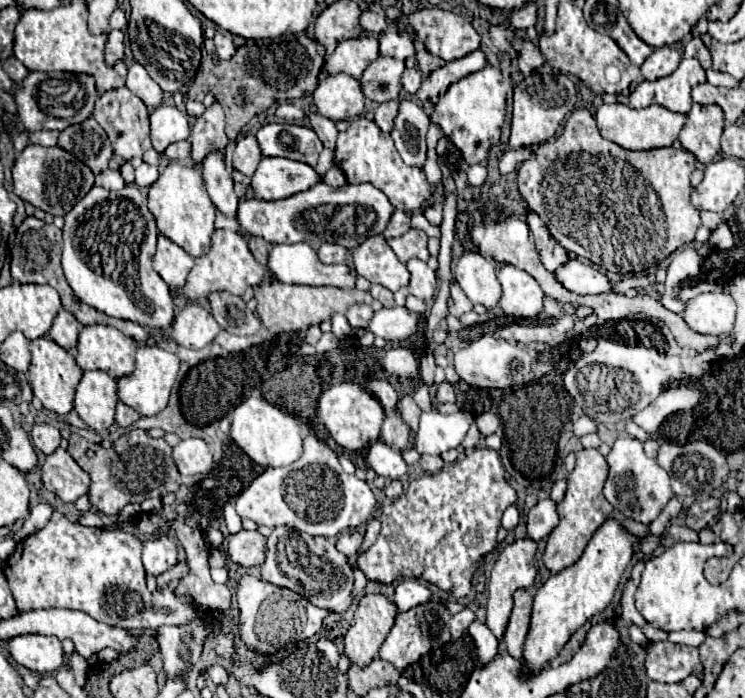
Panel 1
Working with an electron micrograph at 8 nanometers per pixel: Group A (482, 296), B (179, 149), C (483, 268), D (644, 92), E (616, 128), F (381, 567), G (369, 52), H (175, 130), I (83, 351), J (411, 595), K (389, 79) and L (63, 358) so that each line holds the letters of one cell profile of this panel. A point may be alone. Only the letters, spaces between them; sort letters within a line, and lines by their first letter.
A C
B
D
E
F
G
H
I
J
K
L

